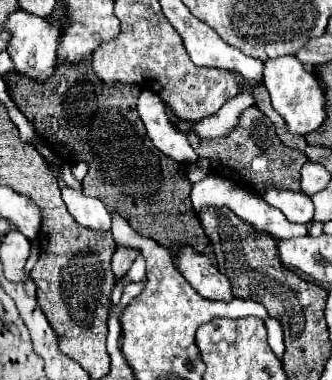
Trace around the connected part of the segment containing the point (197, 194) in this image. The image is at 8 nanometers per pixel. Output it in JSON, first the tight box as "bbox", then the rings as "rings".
{"bbox":[192,175,308,239],"rings":[[[208,175],[206,179],[192,185],[192,205],[194,205],[196,211],[200,207],[206,207],[206,205],[214,205],[214,207],[224,207],[226,205],[238,217],[246,219],[252,227],[258,227],[258,229],[266,231],[268,235],[272,235],[276,239],[292,239],[292,237],[302,237],[302,235],[308,233],[306,225],[290,223],[280,211],[274,211],[274,207],[266,207],[266,203],[262,203],[262,199],[258,199],[256,193],[252,193],[248,189],[242,189],[242,187],[236,187],[228,179],[222,179],[218,175]]]}

